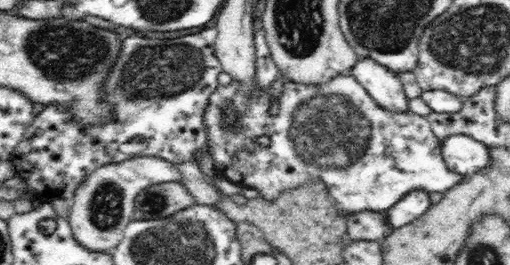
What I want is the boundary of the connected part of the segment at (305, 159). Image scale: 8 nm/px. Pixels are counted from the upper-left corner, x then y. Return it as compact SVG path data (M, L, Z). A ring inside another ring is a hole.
M262 18L254 20L253 29L257 54L257 62L254 62L257 74L254 74L253 82L232 80L227 86L219 85L209 97L208 105L202 114L209 155L215 161L217 176L226 177L237 185L255 188L260 196L269 202L273 202L285 189L299 188L308 181L320 180L325 183L327 194L334 202L336 210L346 217L349 217L349 214L363 213L365 210L385 212L399 202L403 195L413 190L443 192L461 181L461 175L446 167L441 155L441 142L435 137L425 117L412 111L393 111L375 104L375 100L350 74L341 74L321 86L309 86L307 83L282 79L285 84L283 93L278 98L279 111L276 115L271 115L270 96L266 89L281 78L282 72L272 60ZM225 109L239 111L239 114L233 120L226 120ZM263 135L269 136L269 147L264 148L258 144L257 139Z

